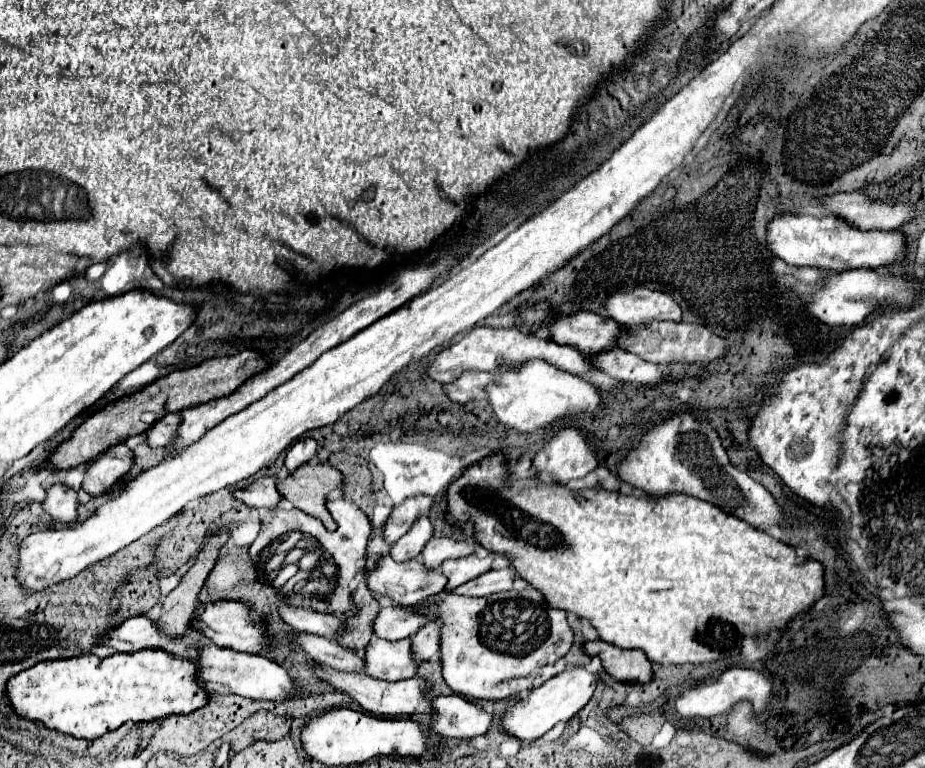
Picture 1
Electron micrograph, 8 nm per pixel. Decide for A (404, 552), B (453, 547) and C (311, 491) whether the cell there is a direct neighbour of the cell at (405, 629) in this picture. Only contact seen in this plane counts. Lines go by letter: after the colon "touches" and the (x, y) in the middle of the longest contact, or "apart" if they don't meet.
A: apart
B: apart
C: apart

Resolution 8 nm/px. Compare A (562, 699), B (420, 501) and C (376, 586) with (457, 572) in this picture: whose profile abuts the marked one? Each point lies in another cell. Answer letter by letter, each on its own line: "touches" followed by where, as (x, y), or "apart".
A: apart
B: apart
C: touches (445, 578)

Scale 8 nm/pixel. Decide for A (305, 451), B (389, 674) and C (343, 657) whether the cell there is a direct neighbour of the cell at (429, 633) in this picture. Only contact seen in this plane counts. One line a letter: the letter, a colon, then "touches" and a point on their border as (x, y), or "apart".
A: apart
B: touches (411, 651)
C: apart

